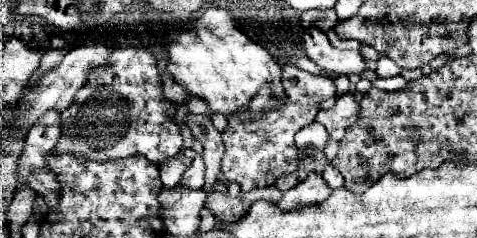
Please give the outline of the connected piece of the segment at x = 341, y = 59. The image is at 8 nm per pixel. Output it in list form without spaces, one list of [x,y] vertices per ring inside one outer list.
[[[311,27],[305,31],[303,35],[303,47],[305,47],[305,53],[311,61],[315,61],[319,67],[323,67],[325,71],[335,71],[335,73],[345,73],[345,75],[351,75],[351,73],[357,73],[361,75],[367,65],[365,65],[365,59],[361,57],[359,51],[339,51],[335,49],[327,35],[323,31],[319,31],[317,27]]]

